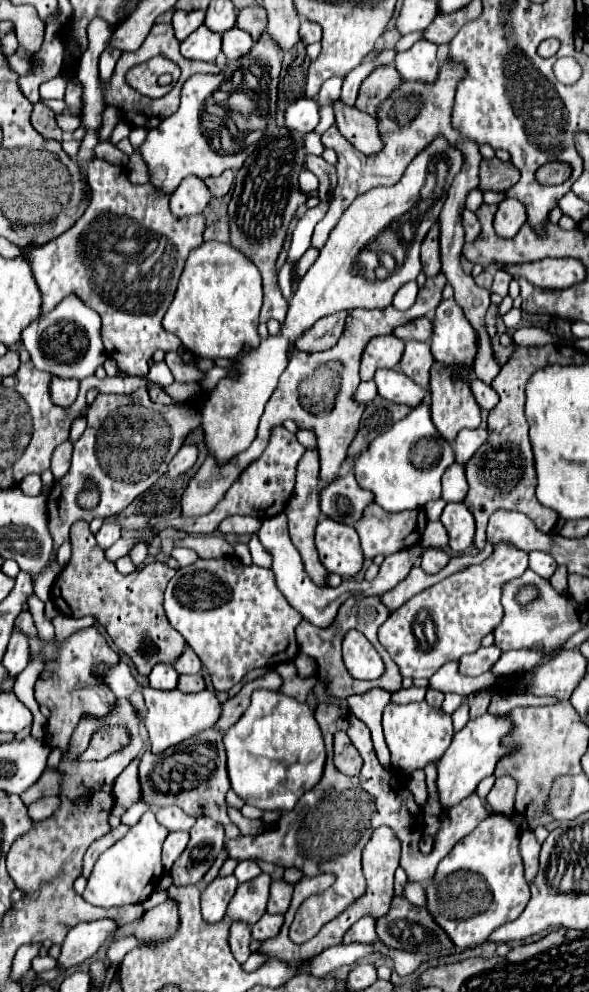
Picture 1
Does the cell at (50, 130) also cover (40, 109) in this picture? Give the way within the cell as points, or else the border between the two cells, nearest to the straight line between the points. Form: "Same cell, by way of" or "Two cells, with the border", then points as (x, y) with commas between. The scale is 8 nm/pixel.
Same cell, by way of (45, 120)

